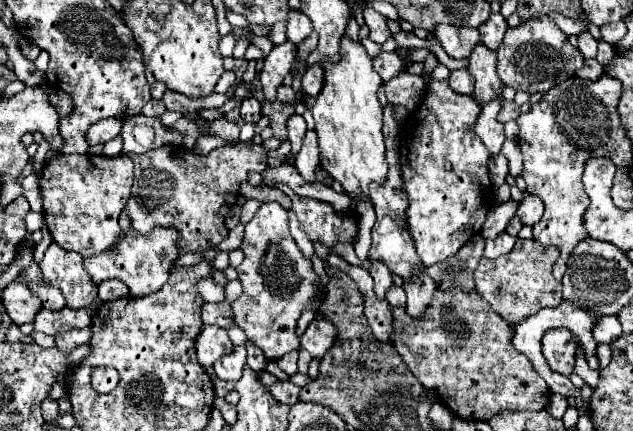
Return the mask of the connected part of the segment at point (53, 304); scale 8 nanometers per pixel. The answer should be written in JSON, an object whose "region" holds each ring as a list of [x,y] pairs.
{"region":[[[19,280],[23,284],[27,284],[35,294],[41,296],[45,308],[49,308],[51,311],[59,311],[63,306],[65,306],[65,298],[61,296],[61,292],[57,288],[41,288],[41,286],[35,286],[35,284],[29,284],[25,280]]]}

